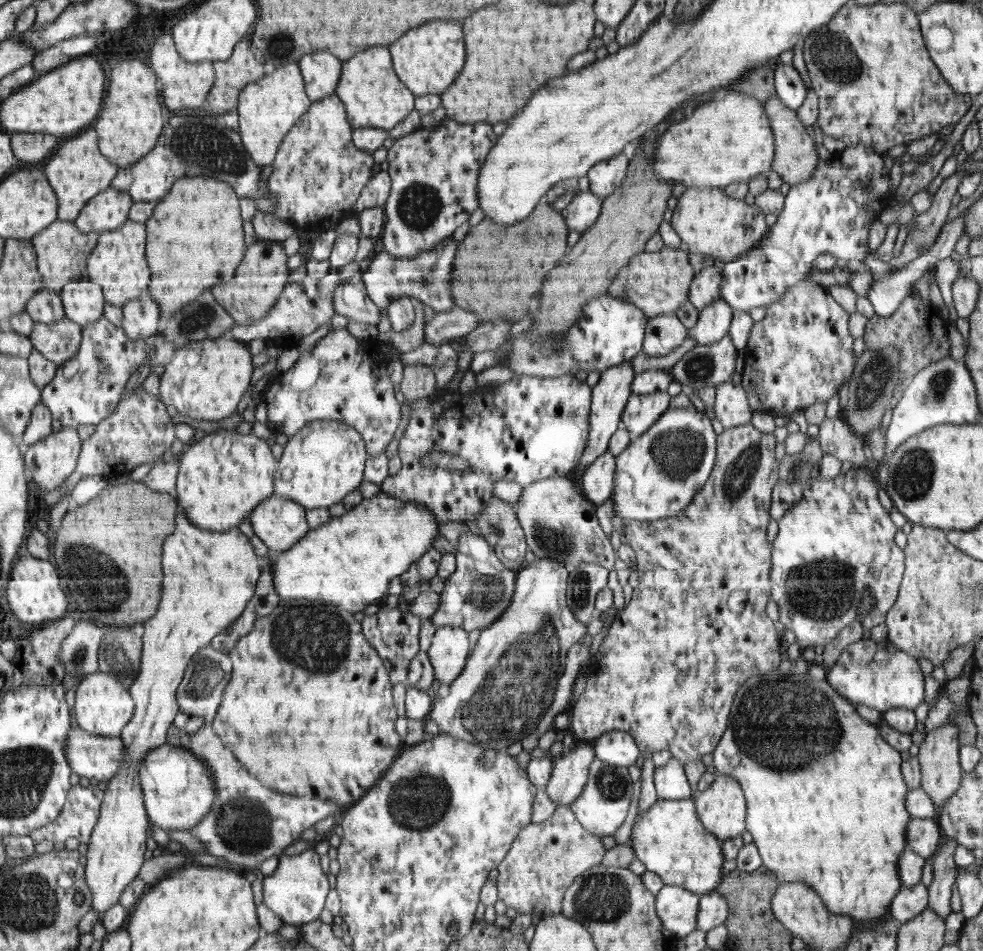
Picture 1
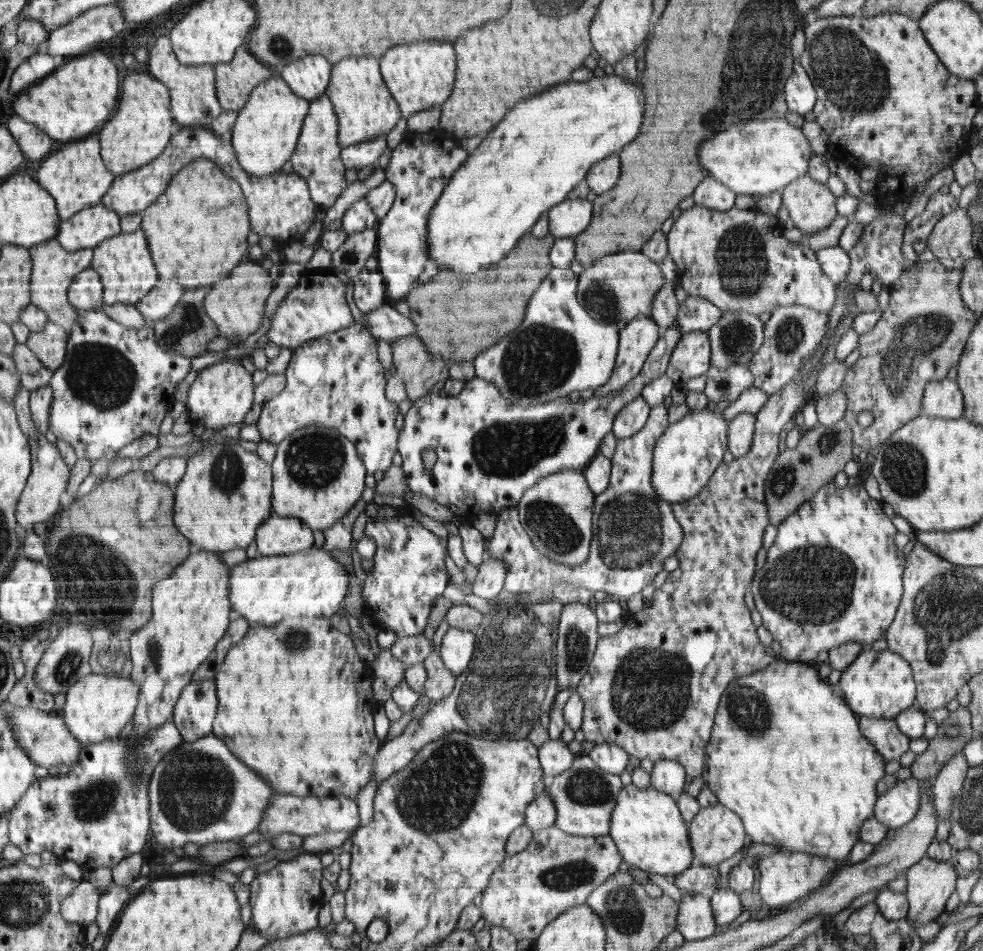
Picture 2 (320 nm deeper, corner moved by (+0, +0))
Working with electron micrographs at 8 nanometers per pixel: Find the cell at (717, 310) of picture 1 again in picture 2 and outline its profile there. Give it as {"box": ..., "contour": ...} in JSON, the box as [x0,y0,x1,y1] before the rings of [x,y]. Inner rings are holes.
{"box":[665,332,711,385],"contour":[[[707,332],[683,334],[674,347],[665,374],[676,385],[704,375],[711,366],[711,346]]]}

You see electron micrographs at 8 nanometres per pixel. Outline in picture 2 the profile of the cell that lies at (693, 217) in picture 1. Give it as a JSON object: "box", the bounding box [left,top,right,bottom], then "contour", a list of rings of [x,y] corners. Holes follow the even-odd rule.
{"box":[667,204,837,315],"contour":[[[695,204],[688,210],[679,211],[667,234],[667,247],[677,272],[682,272],[678,274],[680,286],[690,297],[705,298],[722,311],[760,315],[762,312],[774,312],[780,306],[799,304],[818,312],[827,312],[837,297],[837,284],[824,274],[808,243],[800,241],[790,244],[782,236],[776,215],[760,212],[756,208],[744,210],[734,206],[727,211],[718,211]]]}

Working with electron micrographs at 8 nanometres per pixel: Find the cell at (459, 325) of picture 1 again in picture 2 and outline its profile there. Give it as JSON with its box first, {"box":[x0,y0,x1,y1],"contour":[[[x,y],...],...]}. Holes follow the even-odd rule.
{"box":[364,302,416,343],"contour":[[[390,302],[375,311],[365,313],[364,323],[372,336],[388,343],[397,338],[416,334],[413,320],[402,317]]]}

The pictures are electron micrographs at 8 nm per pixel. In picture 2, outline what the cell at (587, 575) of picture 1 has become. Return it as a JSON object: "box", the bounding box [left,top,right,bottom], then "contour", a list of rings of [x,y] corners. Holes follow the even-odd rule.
{"box":[558,600,598,691],"contour":[[[579,600],[572,604],[563,606],[559,618],[558,634],[558,687],[560,691],[573,689],[576,690],[580,679],[587,673],[588,665],[592,660],[594,651],[597,647],[598,621],[597,616],[589,604],[584,604]]]}

